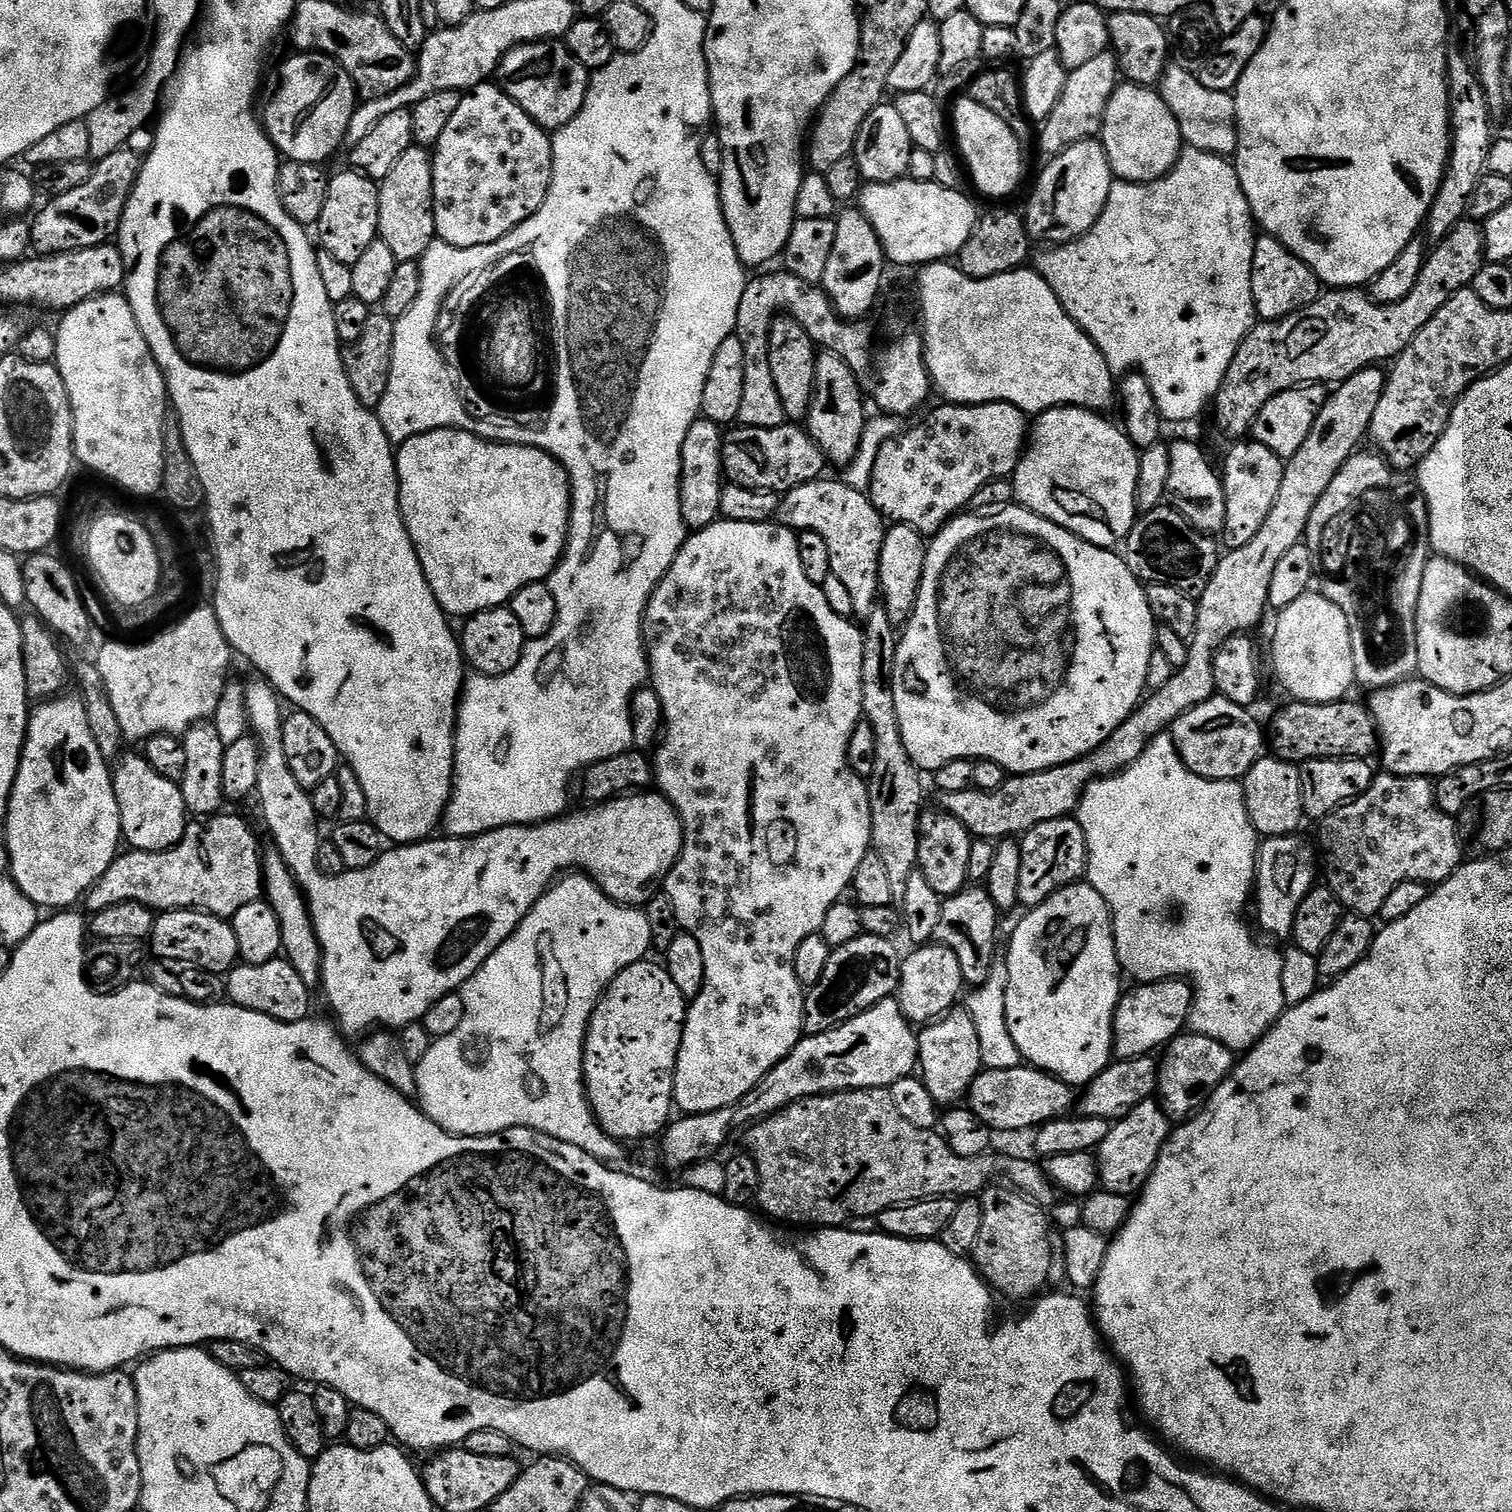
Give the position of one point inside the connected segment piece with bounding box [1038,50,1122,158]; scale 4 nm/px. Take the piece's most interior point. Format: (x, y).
(1079, 116)

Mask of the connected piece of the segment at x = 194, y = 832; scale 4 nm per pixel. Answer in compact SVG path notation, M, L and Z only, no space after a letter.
M224 815L189 823L184 837L164 852L121 851L106 874L89 890L86 897L89 913L95 914L106 910L106 906L118 906L122 902L138 902L157 913L194 908L197 912L231 918L242 906L261 899L262 847L242 817Z

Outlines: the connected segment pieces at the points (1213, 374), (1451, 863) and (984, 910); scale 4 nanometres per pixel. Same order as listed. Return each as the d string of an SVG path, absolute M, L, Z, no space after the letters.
M1185 147L1176 165L1154 182L1135 184L1116 180L1110 190L1110 198L1106 198L1106 206L1092 229L1085 236L1079 236L1068 244L1058 244L1044 250L1044 253L1034 260L1034 267L1037 274L1050 286L1050 290L1058 294L1058 302L1062 302L1066 314L1070 314L1070 318L1074 318L1077 326L1098 346L1112 373L1127 374L1137 371L1143 374L1146 382L1150 382L1150 390L1154 390L1154 402L1158 402L1161 417L1169 425L1184 424L1187 420L1202 415L1204 407L1207 404L1209 407L1215 401L1218 390L1226 378L1226 370L1230 370L1230 362L1234 362L1234 354L1238 354L1238 346L1257 323L1252 293L1252 263L1257 235L1258 228L1252 218L1250 202L1246 202L1242 182L1238 182L1235 163L1206 150Z
M1391 774L1377 775L1372 781L1370 790L1366 790L1366 794L1362 794L1356 800L1351 800L1349 804L1342 805L1338 810L1330 813L1325 820L1319 821L1320 828L1320 848L1318 844L1318 852L1322 857L1322 876L1326 879L1326 886L1340 899L1341 904L1349 913L1366 916L1369 918L1379 917L1382 910L1382 902L1386 902L1386 897L1394 891L1394 886L1398 886L1402 882L1409 880L1410 882L1422 882L1429 886L1443 884L1444 881L1450 879L1460 868L1462 863L1462 841L1460 838L1460 830L1457 821L1438 806L1436 801L1436 790L1433 781L1427 776L1393 776Z
M968 886L957 896L947 897L942 903L942 922L938 922L936 931L936 940L945 944L954 954L958 954L958 966L962 966L962 978L965 985L979 986L987 980L988 975L992 973L992 965L997 963L996 956L996 927L1000 924L1001 913L996 904L990 898L987 887Z

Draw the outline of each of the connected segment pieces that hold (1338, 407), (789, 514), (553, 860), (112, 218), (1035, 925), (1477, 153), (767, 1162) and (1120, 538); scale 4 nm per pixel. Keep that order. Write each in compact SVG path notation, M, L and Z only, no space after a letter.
M1373 366L1358 370L1358 374L1354 374L1350 379L1344 381L1329 395L1326 406L1322 406L1322 414L1318 414L1318 419L1314 422L1306 442L1302 442L1298 454L1294 454L1285 463L1282 486L1278 489L1278 498L1274 498L1274 510L1270 510L1266 522L1262 522L1262 530L1258 530L1258 534L1254 534L1254 538L1250 538L1250 542L1246 542L1246 546L1225 551L1221 555L1218 566L1210 578L1210 586L1206 586L1206 590L1198 597L1197 628L1190 639L1186 662L1183 667L1173 671L1170 682L1166 682L1166 686L1149 691L1136 705L1136 709L1128 715L1126 722L1122 722L1122 726L1118 726L1118 730L1114 730L1114 734L1110 734L1110 738L1106 738L1106 742L1102 742L1102 746L1098 746L1090 754L1069 764L1047 768L1041 772L1031 772L1021 776L1009 775L1006 783L998 786L998 790L993 792L987 792L975 786L962 790L958 794L940 792L939 807L954 818L958 818L958 822L962 822L962 826L966 826L966 830L972 837L993 842L1029 832L1034 826L1038 826L1042 822L1050 822L1054 818L1072 816L1080 807L1080 800L1084 797L1084 792L1095 780L1102 780L1105 776L1115 776L1116 773L1124 771L1134 762L1138 762L1138 758L1142 758L1146 746L1150 746L1150 742L1155 736L1165 735L1171 729L1172 723L1178 718L1182 718L1182 714L1194 710L1194 706L1202 706L1202 702L1217 695L1214 664L1219 648L1232 636L1251 633L1251 628L1259 626L1264 611L1269 611L1270 582L1274 578L1274 570L1277 568L1278 562L1282 562L1282 558L1288 556L1290 550L1294 550L1294 546L1301 544L1304 539L1306 522L1310 522L1310 513L1314 511L1314 506L1318 506L1318 498L1322 498L1322 494L1326 494L1326 486L1330 486L1334 474L1338 474L1338 470L1342 470L1345 462L1350 459L1353 452L1363 445L1360 443L1369 435L1374 410L1378 410L1378 402L1384 393L1386 372L1385 369L1382 369L1383 367Z
M843 479L811 480L783 493L775 519L797 533L813 532L826 538L832 575L845 584L854 602L854 617L867 618L878 607L879 558L883 550L886 521L861 489L851 488Z
M256 678L252 685L247 685L243 689L243 698L247 712L247 727L256 741L260 753L258 786L255 791L255 795L260 796L260 812L264 815L264 824L268 827L273 842L276 843L273 844L275 851L279 852L280 857L286 862L290 874L294 874L301 892L304 893L304 899L308 901L308 913L312 916L312 925L320 943L318 967L320 967L320 984L324 987L324 1000L332 1007L333 1014L331 1013L331 1015L338 1021L338 1027L345 1037L353 1038L352 1036L356 1035L359 1037L377 1026L384 1030L399 1030L408 1024L421 1023L426 1010L430 1006L434 1006L434 1002L438 1002L438 998L451 992L460 992L463 989L464 983L482 967L486 958L490 958L490 954L494 954L494 950L498 950L498 946L502 946L502 942L506 942L506 938L510 938L510 934L514 934L514 930L522 922L522 918L526 918L526 914L530 914L530 910L543 898L545 892L552 887L554 881L561 874L579 870L583 875L590 876L595 884L616 903L625 906L644 906L656 895L664 877L676 865L676 860L684 845L684 824L676 813L676 807L659 791L641 790L635 794L617 796L614 800L606 800L595 806L584 806L588 808L582 809L581 812L569 811L565 815L556 817L555 820L546 820L543 824L519 824L518 826L490 830L481 836L443 838L444 840L429 838L420 841L419 844L392 846L380 855L378 862L374 862L374 866L363 868L357 872L346 870L340 876L327 876L318 866L318 846L322 839L321 821L312 805L309 789L300 785L298 778L294 778L294 773L290 770L290 762L286 762L286 749L282 747L285 713L280 712L281 697L271 684Z
M133 127L130 138L124 147L114 150L114 154L106 154L106 158L95 161L92 173L87 182L82 182L82 186L78 186L75 190L69 190L66 194L58 194L51 197L47 201L49 204L36 217L31 217L31 251L41 256L53 256L59 252L93 248L94 246L105 243L109 238L115 237L120 227L120 219L124 213L126 202L136 185L142 158L151 152L155 141L156 133L151 127Z
M1077 882L1023 914L1012 932L1006 957L1006 1026L1010 1026L1010 1038L1031 1067L1041 1068L1067 1084L1087 1086L1114 1060L1112 1023L1122 995L1122 969L1116 956L1116 935L1112 933L1112 911L1091 884Z
M1456 50L1448 54L1448 118L1450 121L1450 151L1448 153L1448 167L1444 170L1444 177L1440 183L1438 194L1428 211L1426 221L1427 239L1432 242L1444 240L1458 226L1458 222L1468 216L1468 207L1474 198L1474 190L1478 190L1478 182L1489 171L1490 157L1494 135L1492 136L1492 120L1494 114L1488 105L1486 94L1482 90L1482 82L1476 76L1476 70L1471 59L1468 60Z
M859 1088L849 1092L825 1092L822 1096L811 1096L805 1100L795 1100L790 1106L783 1108L781 1112L776 1112L773 1116L767 1116L765 1120L757 1120L755 1124L747 1129L748 1136L747 1155L754 1158L754 1162L760 1171L760 1198L759 1207L764 1207L763 1215L776 1222L783 1222L788 1226L807 1226L809 1229L817 1228L839 1228L846 1226L852 1220L866 1218L867 1216L879 1217L882 1210L893 1208L899 1204L913 1204L916 1200L933 1200L939 1196L950 1196L953 1198L976 1198L983 1193L984 1189L993 1183L995 1176L1005 1176L1007 1183L1021 1192L1030 1202L1034 1202L1040 1208L1052 1210L1058 1197L1058 1189L1047 1172L1035 1159L1023 1160L1020 1156L992 1156L985 1154L974 1158L962 1158L950 1150L950 1146L944 1140L943 1135L936 1130L925 1130L912 1123L906 1122L902 1114L898 1114L898 1106L894 1106L894 1098L887 1088Z
M1051 408L1049 412L1039 413L1031 425L1024 454L1021 456L1016 471L1012 473L1010 479L1014 486L1014 494L1016 495L1015 503L1019 505L1019 507L1028 508L1034 514L1038 514L1042 518L1046 518L1050 522L1054 522L1058 526L1070 530L1078 538L1082 538L1086 542L1097 544L1099 548L1112 550L1117 547L1115 544L1123 545L1125 541L1127 541L1128 536L1132 533L1132 527L1134 527L1138 519L1140 452L1132 445L1123 427L1116 426L1116 428L1112 428L1111 422L1103 420L1104 418L1101 413L1089 412L1087 408Z

